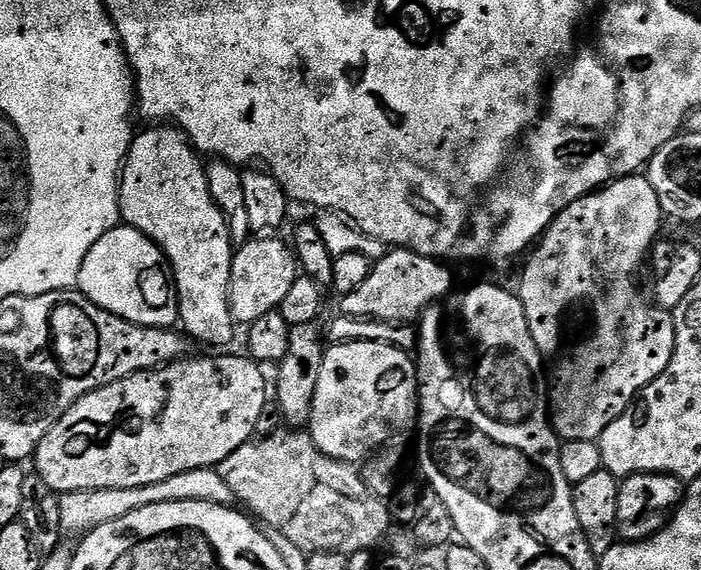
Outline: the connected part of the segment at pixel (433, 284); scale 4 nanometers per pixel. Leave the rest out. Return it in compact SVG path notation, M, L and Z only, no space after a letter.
M392 248L388 255L373 263L370 278L358 290L339 297L339 311L363 320L411 325L453 291L452 272L448 268L451 267L437 257L423 256L409 248Z

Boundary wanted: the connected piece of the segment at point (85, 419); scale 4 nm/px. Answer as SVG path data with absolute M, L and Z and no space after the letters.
M208 355L212 356L175 360L148 372L135 372L78 398L37 446L35 475L63 494L150 486L174 478L174 474L186 474L186 470L216 468L257 435L258 418L270 402L270 380L264 377L265 369L247 355Z

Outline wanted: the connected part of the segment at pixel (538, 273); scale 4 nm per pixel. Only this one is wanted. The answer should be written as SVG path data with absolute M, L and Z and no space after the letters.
M637 174L635 176L624 176L620 180L613 180L605 184L603 188L591 192L589 196L578 198L578 202L570 202L566 210L562 210L554 218L554 222L544 231L534 251L532 258L524 268L520 276L520 288L518 295L522 306L526 310L526 322L530 326L530 334L538 346L541 356L544 357L547 367L550 369L550 411L552 413L552 427L555 428L557 436L564 440L594 440L599 441L600 436L614 422L632 407L634 401L644 391L654 378L658 378L670 366L674 358L674 346L676 345L676 321L673 313L667 308L660 307L647 295L640 293L640 284L636 281L636 275L640 267L645 267L650 253L661 235L660 227L666 223L666 217L662 206L658 202L658 194L654 194L654 186L650 186L647 175Z

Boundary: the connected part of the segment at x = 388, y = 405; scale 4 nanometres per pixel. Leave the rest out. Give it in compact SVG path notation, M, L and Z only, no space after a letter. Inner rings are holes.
M382 342L334 344L325 351L310 421L312 437L322 454L355 465L383 449L380 447L391 436L417 427L418 372L415 367L400 368L400 359L399 348Z

